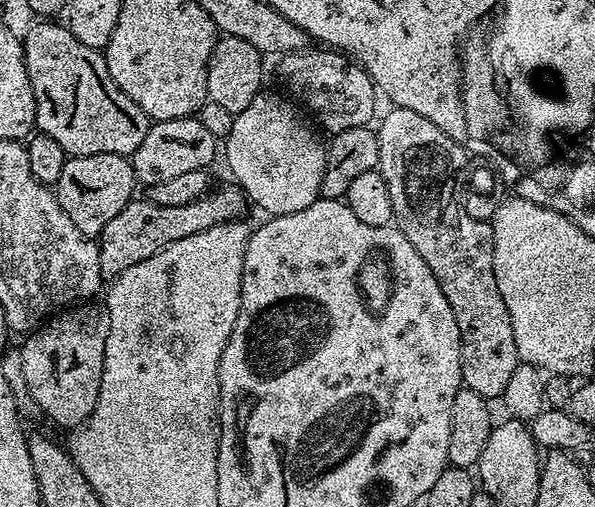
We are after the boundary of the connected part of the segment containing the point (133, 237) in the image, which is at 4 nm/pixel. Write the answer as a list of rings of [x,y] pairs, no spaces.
[[[228,183],[222,188],[214,187],[195,202],[187,202],[183,206],[164,208],[147,198],[130,200],[123,210],[119,210],[119,214],[115,214],[115,218],[111,218],[111,222],[107,222],[107,226],[103,226],[97,240],[102,277],[116,278],[123,274],[123,270],[131,270],[131,266],[143,262],[143,258],[164,252],[168,244],[179,242],[179,238],[191,238],[191,234],[199,234],[211,226],[240,221],[247,209],[247,197],[237,183]]]

